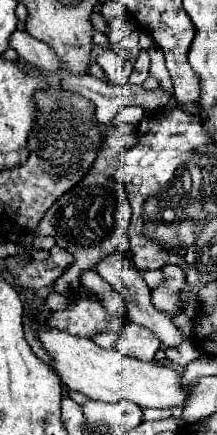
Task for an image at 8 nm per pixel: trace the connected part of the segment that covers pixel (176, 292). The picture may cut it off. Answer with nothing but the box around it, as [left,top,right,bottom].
[152,265,186,317]

